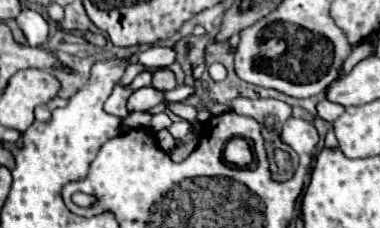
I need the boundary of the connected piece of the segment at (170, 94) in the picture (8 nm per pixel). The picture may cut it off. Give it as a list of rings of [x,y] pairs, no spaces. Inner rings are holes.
[[[180,85],[174,90],[164,92],[164,97],[169,102],[182,102],[184,98],[191,96],[195,92],[195,88],[192,86]]]

